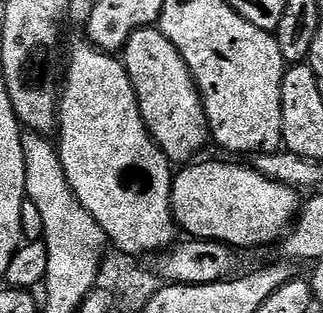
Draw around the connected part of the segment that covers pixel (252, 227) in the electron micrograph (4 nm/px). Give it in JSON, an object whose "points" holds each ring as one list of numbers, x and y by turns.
{"points":[[200,162,188,164,184,170,172,179,172,217,177,227,185,230,188,238,209,238,226,245,268,246,271,242,279,243,284,235,292,229,301,209,302,198,299,198,297,187,287,186,281,182,262,176,251,165,235,166,232,162]]}

